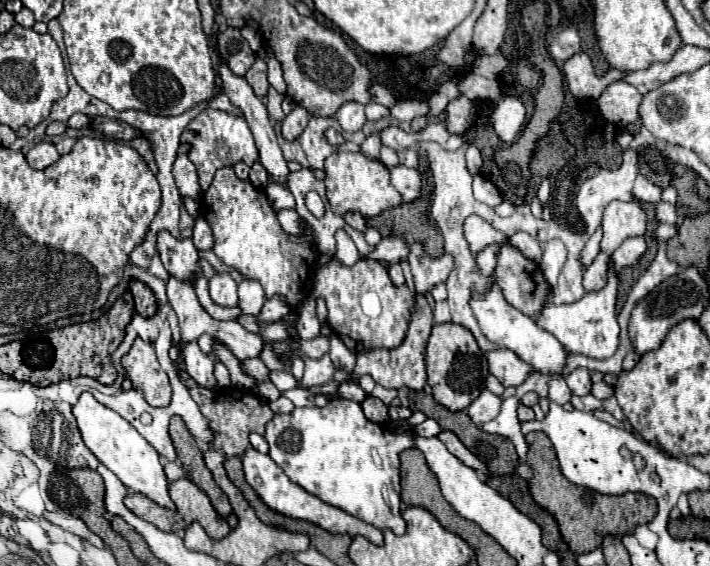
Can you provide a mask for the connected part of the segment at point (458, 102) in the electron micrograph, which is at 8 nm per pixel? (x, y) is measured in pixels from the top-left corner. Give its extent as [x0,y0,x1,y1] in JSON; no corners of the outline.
[446,96,476,134]

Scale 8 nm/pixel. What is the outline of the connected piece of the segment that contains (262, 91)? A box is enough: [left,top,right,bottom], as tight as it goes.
[246,56,268,98]

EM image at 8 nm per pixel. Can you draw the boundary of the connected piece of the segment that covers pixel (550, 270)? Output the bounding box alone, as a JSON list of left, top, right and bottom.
[540,240,566,286]

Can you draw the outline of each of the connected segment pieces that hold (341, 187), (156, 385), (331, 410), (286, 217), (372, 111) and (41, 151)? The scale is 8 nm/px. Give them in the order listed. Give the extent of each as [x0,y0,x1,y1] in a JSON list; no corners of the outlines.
[[326,152,402,218],[122,338,172,406],[264,396,414,534],[278,210,302,236],[366,102,388,120],[26,142,60,170]]

